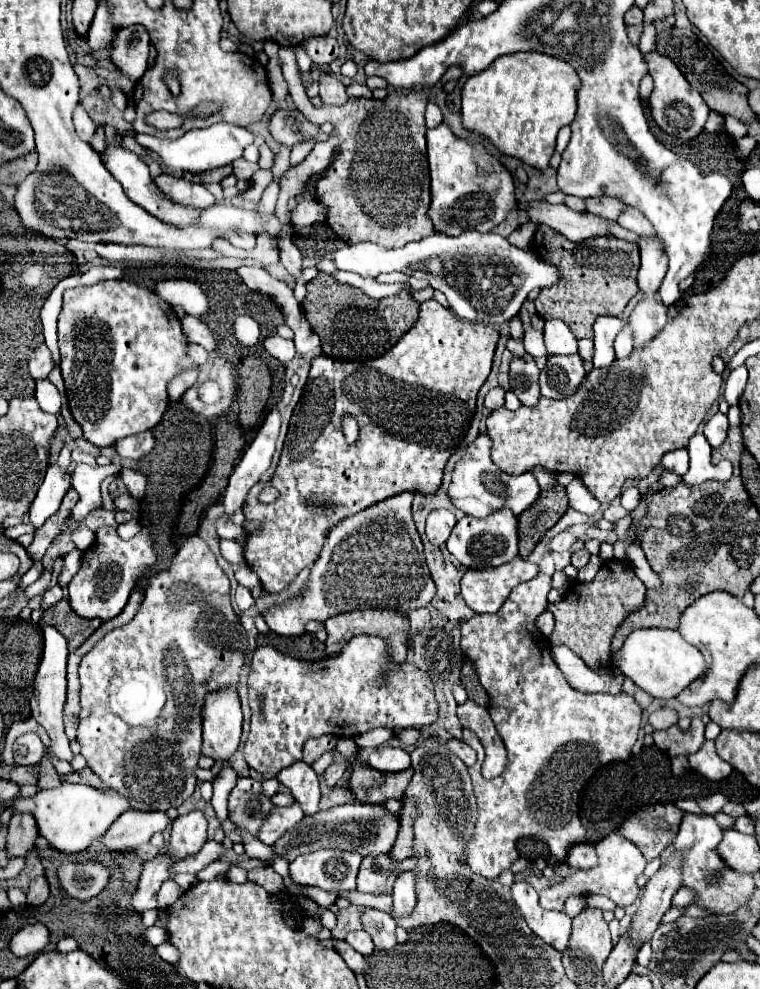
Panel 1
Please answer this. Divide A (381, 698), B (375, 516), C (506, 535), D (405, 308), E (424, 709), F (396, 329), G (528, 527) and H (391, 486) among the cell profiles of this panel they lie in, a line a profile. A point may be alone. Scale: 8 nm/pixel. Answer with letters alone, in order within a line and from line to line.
A E
B
C
D F
G
H

